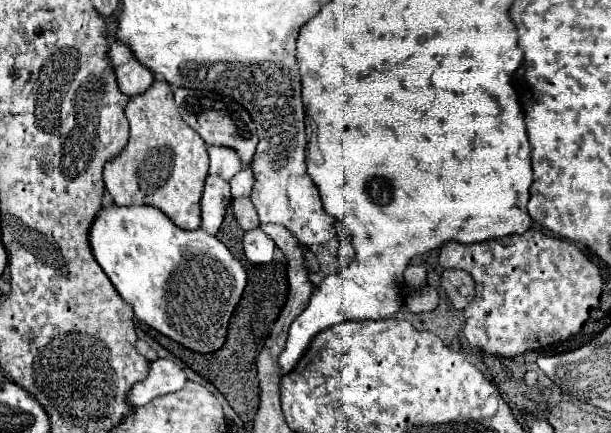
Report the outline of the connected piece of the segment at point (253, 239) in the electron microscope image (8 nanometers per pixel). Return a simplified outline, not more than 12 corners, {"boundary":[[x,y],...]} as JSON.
{"boundary":[[260,229],[244,233],[244,255],[250,263],[272,261],[274,241]]}

